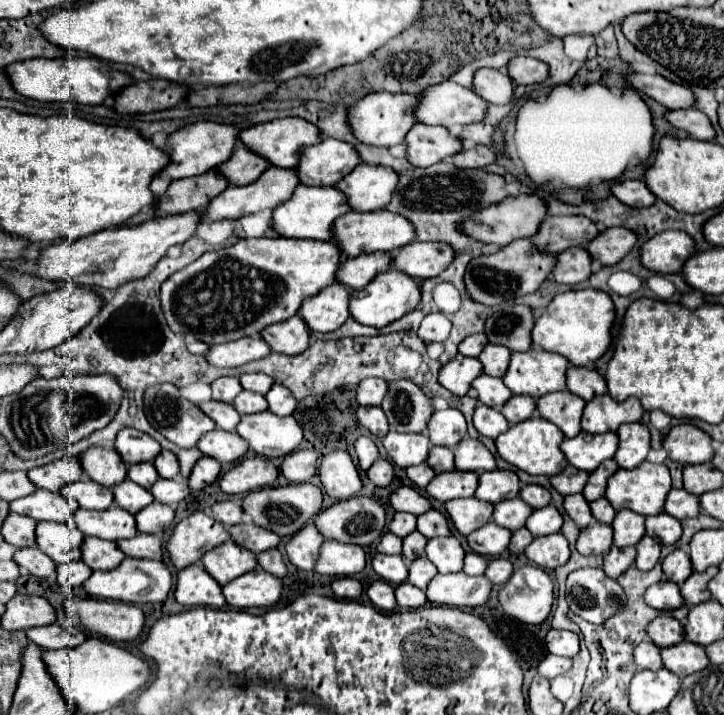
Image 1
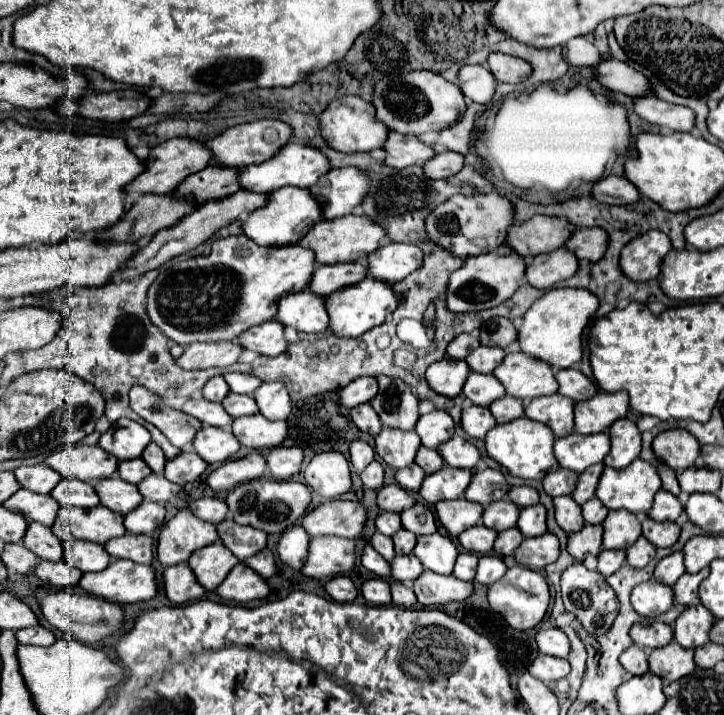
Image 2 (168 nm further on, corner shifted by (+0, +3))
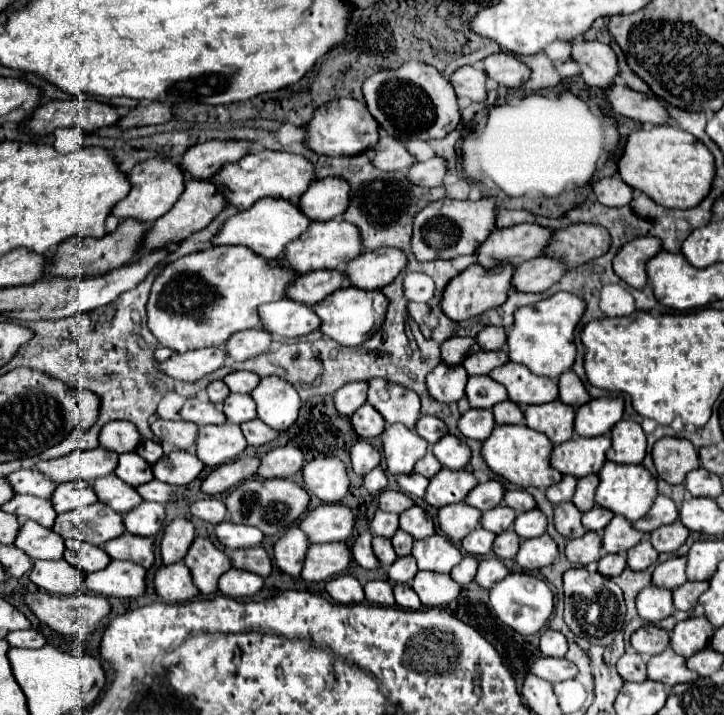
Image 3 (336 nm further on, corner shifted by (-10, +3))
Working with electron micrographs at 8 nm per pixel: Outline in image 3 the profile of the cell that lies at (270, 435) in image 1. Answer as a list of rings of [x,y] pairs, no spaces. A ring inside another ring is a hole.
[[[258,418],[240,424],[240,428],[242,428],[242,434],[244,434],[244,438],[246,438],[246,442],[248,442],[250,446],[268,444],[270,440],[274,440],[274,438],[278,436],[276,430],[270,430],[270,426],[262,424]]]

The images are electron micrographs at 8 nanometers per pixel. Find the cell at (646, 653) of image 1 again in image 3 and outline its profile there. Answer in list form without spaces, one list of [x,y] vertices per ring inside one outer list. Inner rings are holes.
[[[624,654],[616,662],[616,670],[622,680],[626,682],[642,682],[646,678],[646,664],[640,654]]]

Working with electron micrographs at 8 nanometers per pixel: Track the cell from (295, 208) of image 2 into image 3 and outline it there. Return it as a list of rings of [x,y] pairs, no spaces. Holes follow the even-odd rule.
[[[264,198],[258,200],[250,210],[230,216],[220,226],[220,230],[210,238],[210,246],[246,246],[254,254],[270,260],[270,258],[278,258],[284,246],[294,238],[298,238],[310,224],[312,222],[298,210],[294,202]]]

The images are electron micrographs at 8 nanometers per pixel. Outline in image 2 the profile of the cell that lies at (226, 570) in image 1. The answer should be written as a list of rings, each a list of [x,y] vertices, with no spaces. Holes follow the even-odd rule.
[[[218,540],[202,550],[196,550],[190,556],[188,564],[196,574],[198,582],[208,592],[214,592],[220,586],[220,582],[228,576],[228,572],[238,564],[238,558]]]

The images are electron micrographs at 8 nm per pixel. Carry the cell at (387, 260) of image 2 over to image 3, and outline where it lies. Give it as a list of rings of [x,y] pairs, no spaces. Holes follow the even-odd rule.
[[[378,248],[350,260],[342,272],[348,276],[350,286],[360,286],[360,290],[380,290],[398,276],[404,264],[406,256],[400,250]]]

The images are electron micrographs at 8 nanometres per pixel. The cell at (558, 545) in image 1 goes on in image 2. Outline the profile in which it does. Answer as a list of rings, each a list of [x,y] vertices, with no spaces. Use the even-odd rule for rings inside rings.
[[[546,532],[536,538],[524,538],[520,548],[514,552],[518,564],[534,570],[556,562],[558,556],[560,556],[560,540],[552,532]]]

